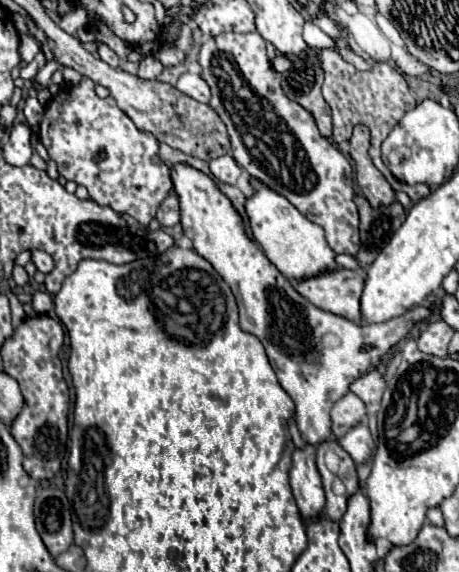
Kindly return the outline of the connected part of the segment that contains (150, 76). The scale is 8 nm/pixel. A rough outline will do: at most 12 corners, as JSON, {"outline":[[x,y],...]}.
{"outline":[[155,54],[139,62],[137,76],[155,80],[163,72],[163,64]]}

